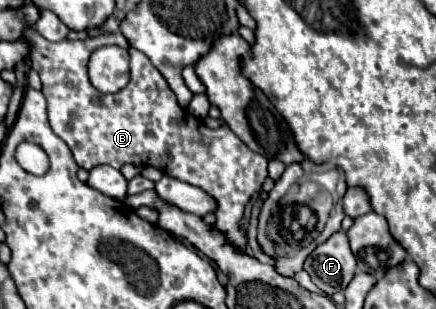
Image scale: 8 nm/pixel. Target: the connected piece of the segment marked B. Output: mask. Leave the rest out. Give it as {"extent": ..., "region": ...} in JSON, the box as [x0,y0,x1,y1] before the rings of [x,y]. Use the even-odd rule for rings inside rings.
{"extent":[23,28,267,252],"region":[[[27,28],[23,38],[31,40],[31,68],[39,72],[43,82],[51,128],[67,142],[81,168],[91,170],[105,162],[113,168],[121,168],[123,164],[153,166],[167,176],[205,190],[217,202],[211,228],[223,232],[231,246],[245,252],[247,236],[241,230],[241,220],[251,196],[261,190],[261,184],[267,178],[265,156],[249,150],[227,124],[211,130],[201,118],[181,108],[161,72],[143,52],[131,48],[121,32],[99,34],[75,42],[49,42],[33,28]],[[109,44],[125,46],[131,54],[131,82],[115,94],[95,90],[87,76],[91,52]]]}

